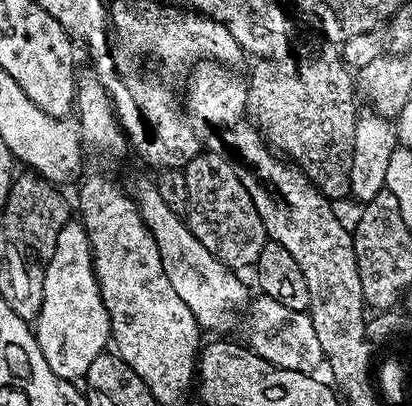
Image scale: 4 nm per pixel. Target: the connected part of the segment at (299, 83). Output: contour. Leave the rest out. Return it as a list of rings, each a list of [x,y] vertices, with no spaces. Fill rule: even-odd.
[[[325,38],[317,39],[299,54],[298,61],[291,58],[262,58],[255,63],[258,65],[246,80],[246,111],[262,133],[262,139],[275,153],[297,164],[298,169],[325,194],[327,200],[339,202],[350,196],[352,146],[356,146],[356,122],[360,107],[354,101],[355,77],[342,61],[339,45]]]

